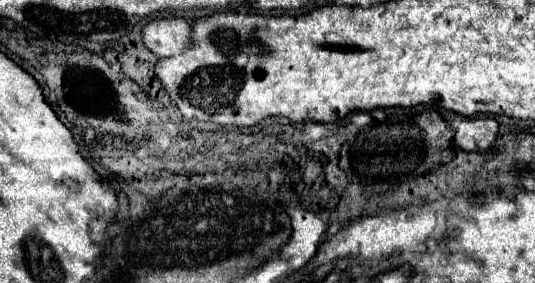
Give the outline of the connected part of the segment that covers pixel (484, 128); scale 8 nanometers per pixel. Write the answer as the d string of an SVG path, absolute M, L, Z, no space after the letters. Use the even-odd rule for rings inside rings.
M457 117L451 121L455 127L455 145L463 151L487 151L499 135L499 123L491 117Z

